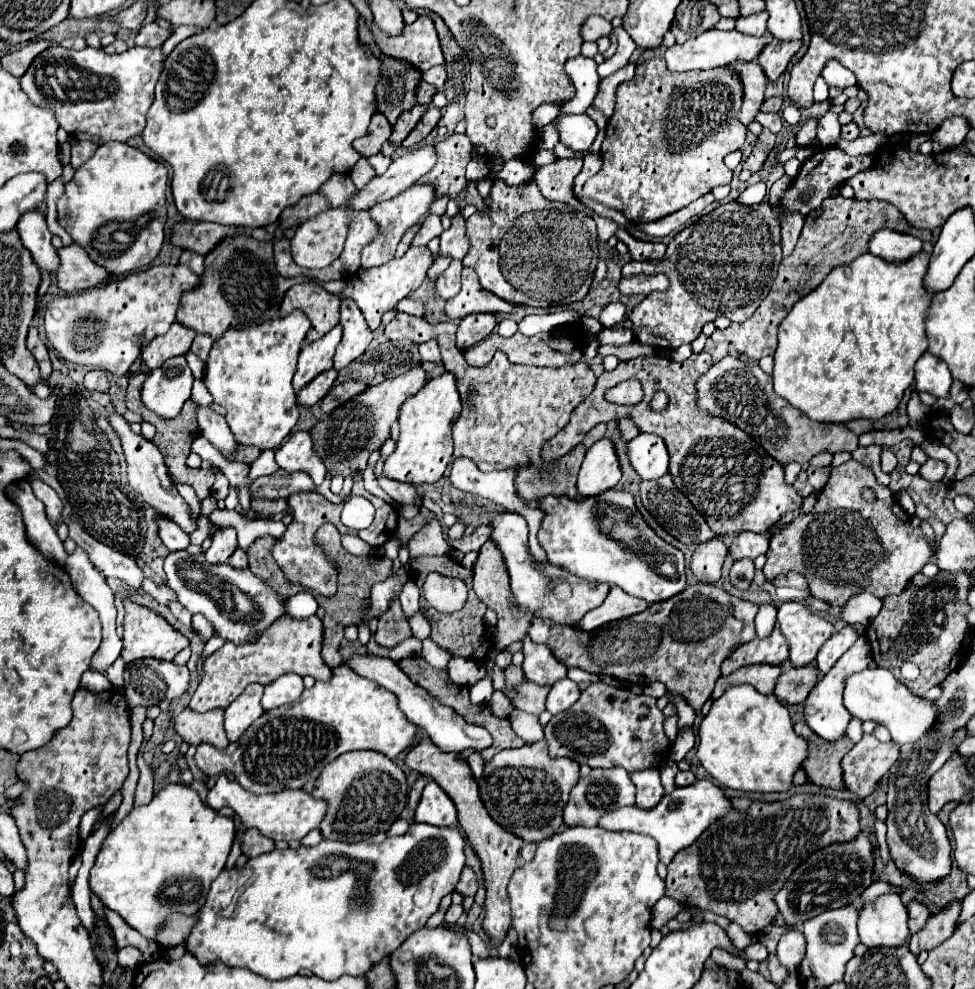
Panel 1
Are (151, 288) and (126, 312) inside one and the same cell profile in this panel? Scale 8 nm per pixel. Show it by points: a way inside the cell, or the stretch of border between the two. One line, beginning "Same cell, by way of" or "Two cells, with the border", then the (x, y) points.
Same cell, by way of (141, 299)

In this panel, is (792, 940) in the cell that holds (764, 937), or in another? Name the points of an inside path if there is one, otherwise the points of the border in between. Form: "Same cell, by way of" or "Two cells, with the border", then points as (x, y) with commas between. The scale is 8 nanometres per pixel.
Two cells, with the border (776, 954), (780, 938), (793, 927)

